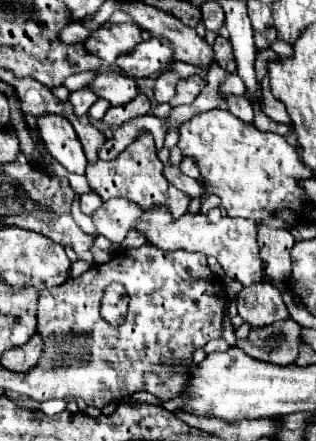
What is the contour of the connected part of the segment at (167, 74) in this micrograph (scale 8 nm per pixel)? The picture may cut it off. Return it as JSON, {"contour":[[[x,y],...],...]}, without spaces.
{"contour":[[[173,69],[163,71],[157,79],[155,79],[155,99],[157,103],[169,103],[169,99],[175,95],[175,85],[179,81],[179,75]]]}

